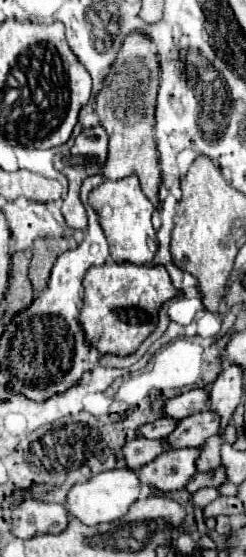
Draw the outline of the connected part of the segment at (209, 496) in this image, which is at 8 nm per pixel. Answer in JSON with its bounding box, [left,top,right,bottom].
[190,488,220,510]

